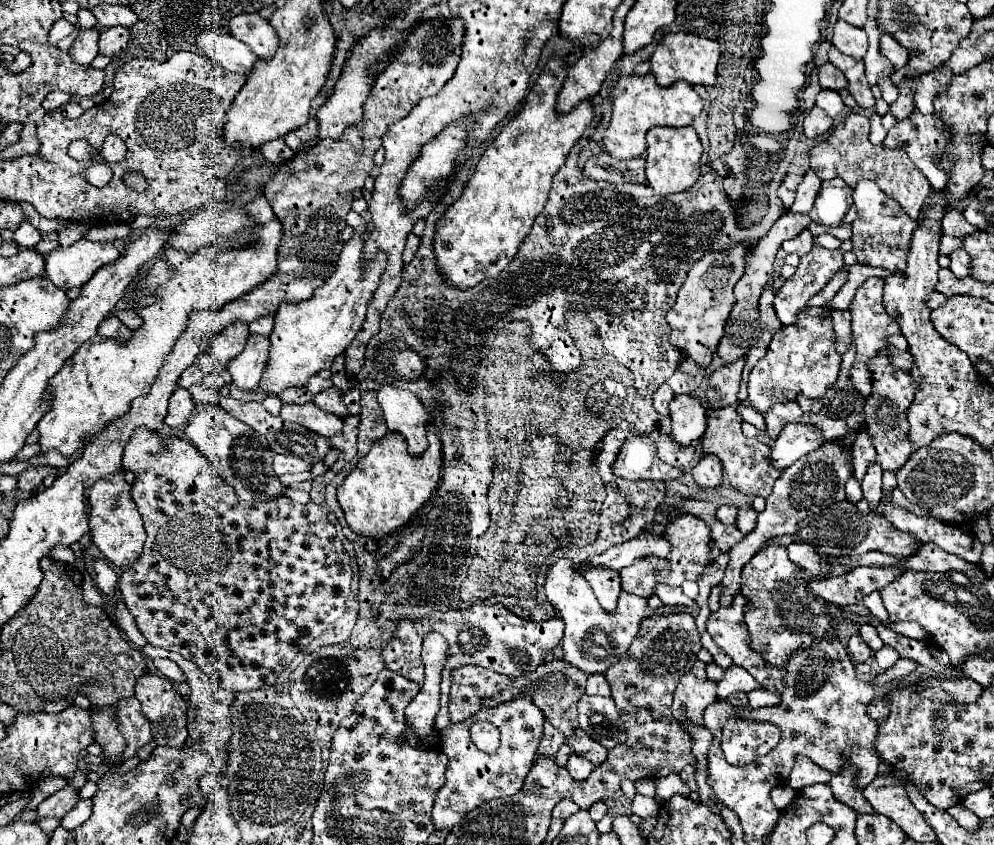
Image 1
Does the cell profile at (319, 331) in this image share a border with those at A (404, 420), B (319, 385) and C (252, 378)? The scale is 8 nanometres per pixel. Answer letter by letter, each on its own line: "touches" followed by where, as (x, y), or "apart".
A: apart
B: touches (309, 377)
C: touches (266, 362)

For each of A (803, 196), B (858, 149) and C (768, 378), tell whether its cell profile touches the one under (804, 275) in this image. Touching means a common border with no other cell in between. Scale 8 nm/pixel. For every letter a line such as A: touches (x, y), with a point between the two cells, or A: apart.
A: apart
B: apart
C: touches (796, 317)

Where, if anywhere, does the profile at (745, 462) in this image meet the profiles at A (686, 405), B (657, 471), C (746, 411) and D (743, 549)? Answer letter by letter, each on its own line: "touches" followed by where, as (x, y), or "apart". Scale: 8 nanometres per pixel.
A: touches (706, 424)
B: apart
C: touches (738, 413)
D: touches (773, 484)

